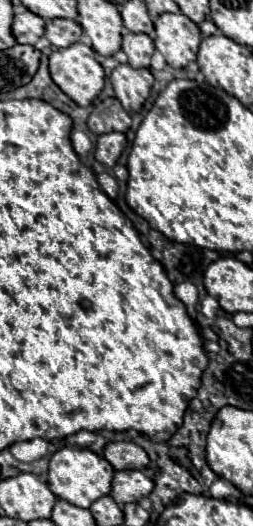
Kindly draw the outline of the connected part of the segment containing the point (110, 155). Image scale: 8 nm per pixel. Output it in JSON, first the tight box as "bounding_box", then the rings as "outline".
{"bounding_box":[96,133,126,167],"outline":[[[106,133],[98,137],[96,145],[96,159],[108,167],[114,167],[120,153],[126,147],[126,135],[124,133]]]}

